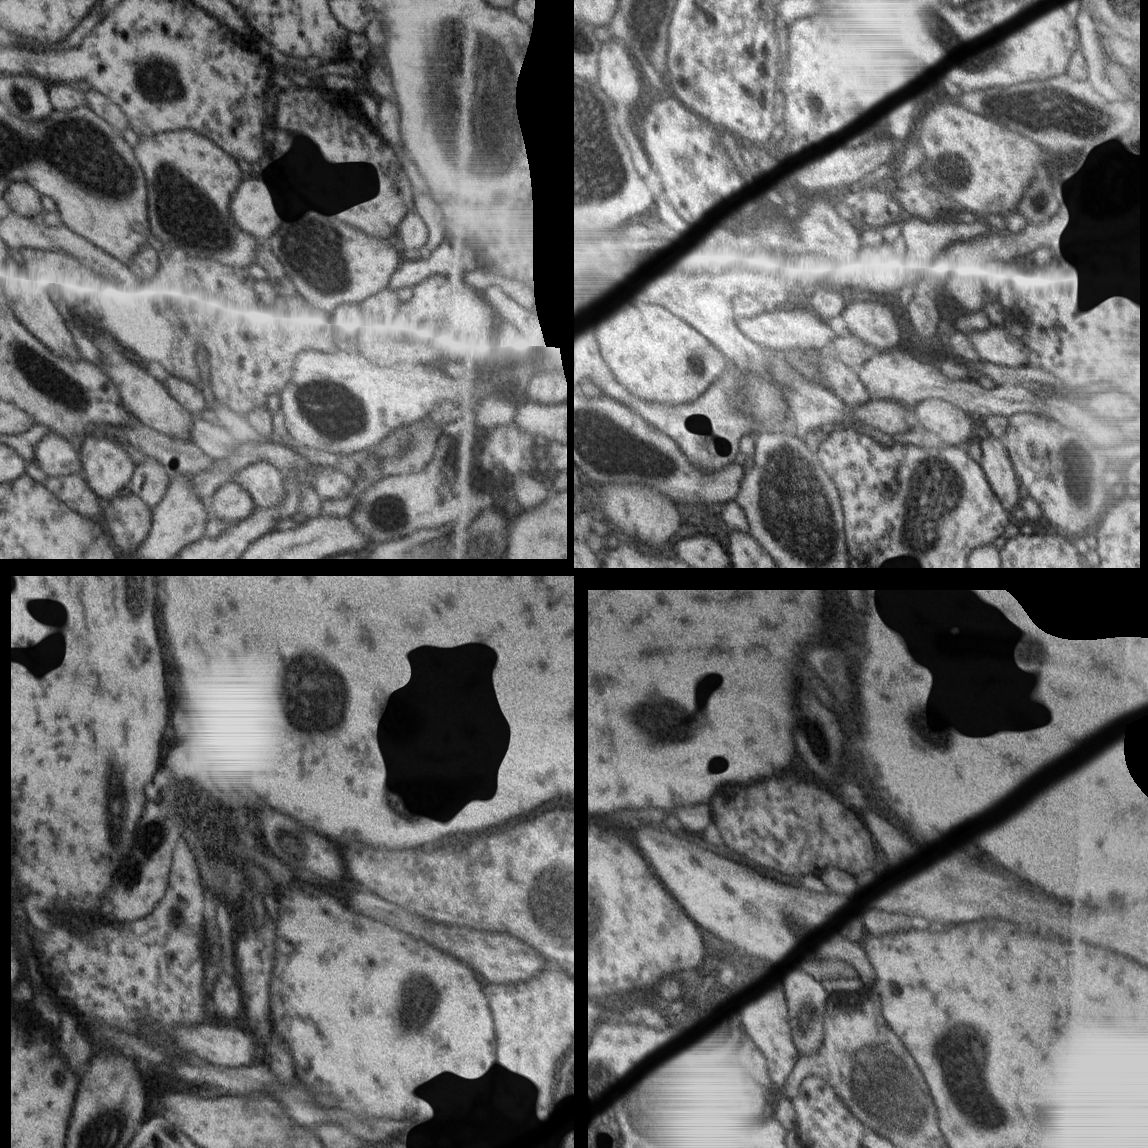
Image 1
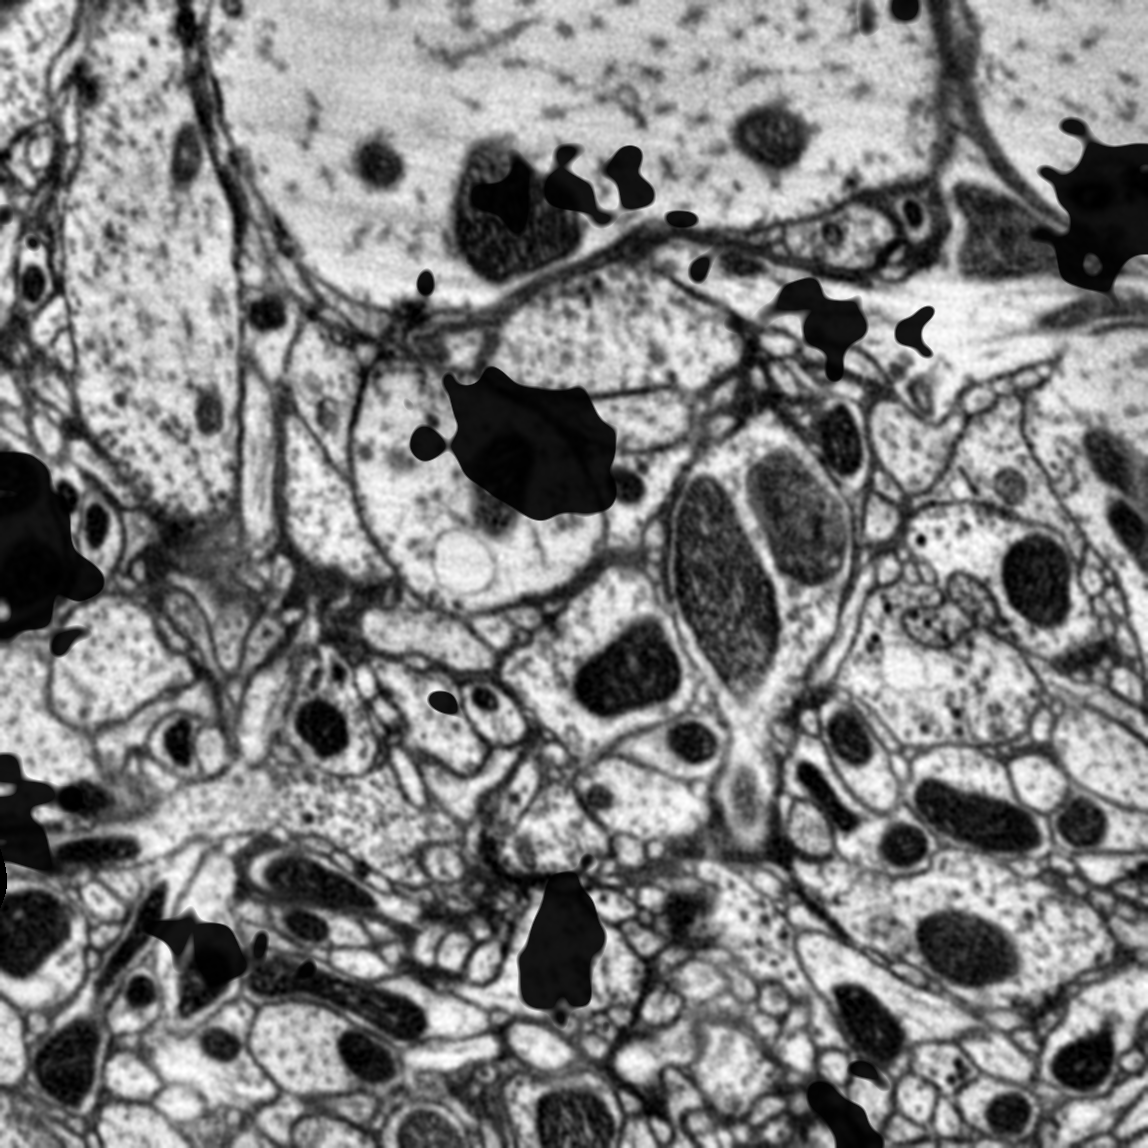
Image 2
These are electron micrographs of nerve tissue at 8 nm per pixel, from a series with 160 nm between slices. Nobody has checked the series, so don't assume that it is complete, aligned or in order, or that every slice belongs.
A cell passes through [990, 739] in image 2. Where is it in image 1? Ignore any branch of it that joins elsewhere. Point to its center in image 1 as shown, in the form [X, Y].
[169, 66]

